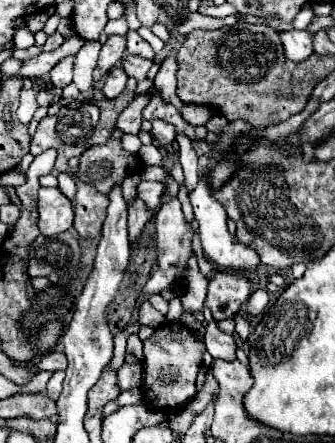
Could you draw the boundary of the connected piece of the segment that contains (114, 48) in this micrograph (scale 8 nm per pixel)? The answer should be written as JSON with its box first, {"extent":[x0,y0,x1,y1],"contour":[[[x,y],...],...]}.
{"extent":[94,35,126,81],"contour":[[[112,35],[108,37],[108,41],[102,45],[100,57],[98,57],[98,67],[94,69],[94,79],[100,81],[104,75],[108,75],[108,71],[120,63],[120,59],[124,57],[124,49],[126,49],[126,39],[120,35]]]}

